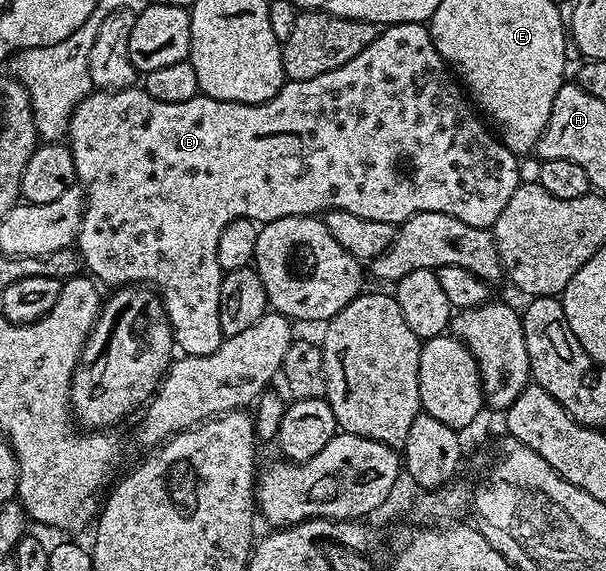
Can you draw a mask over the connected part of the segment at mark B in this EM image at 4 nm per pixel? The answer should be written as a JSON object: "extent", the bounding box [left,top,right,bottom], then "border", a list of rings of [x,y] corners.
{"extent":[67,22,523,356],"border":[[[401,22],[397,26],[384,27],[378,33],[377,39],[367,44],[367,48],[363,48],[363,52],[359,52],[355,60],[347,60],[347,64],[331,72],[323,72],[323,76],[315,76],[311,80],[286,81],[276,96],[259,104],[220,102],[204,96],[183,100],[179,104],[167,104],[163,100],[155,100],[155,96],[148,94],[144,88],[94,89],[73,110],[67,135],[67,145],[75,160],[77,182],[87,195],[81,231],[77,233],[75,246],[76,249],[81,249],[81,258],[90,270],[86,271],[98,283],[110,282],[110,287],[113,288],[144,284],[156,291],[161,303],[165,305],[165,315],[169,317],[169,326],[173,329],[176,349],[181,350],[182,355],[211,356],[211,352],[215,352],[215,348],[219,348],[223,341],[219,324],[219,288],[223,271],[219,268],[217,253],[219,235],[223,228],[227,228],[227,224],[240,218],[250,218],[253,222],[264,224],[291,216],[317,216],[326,210],[346,210],[367,220],[400,224],[419,212],[443,212],[454,214],[463,224],[489,230],[495,220],[499,220],[499,212],[507,208],[507,200],[515,196],[515,188],[521,185],[523,175],[521,166],[517,163],[520,162],[518,155],[510,152],[501,143],[500,137],[484,124],[486,125],[471,105],[470,99],[463,93],[458,79],[439,56],[429,35],[428,25],[419,22]]]}

